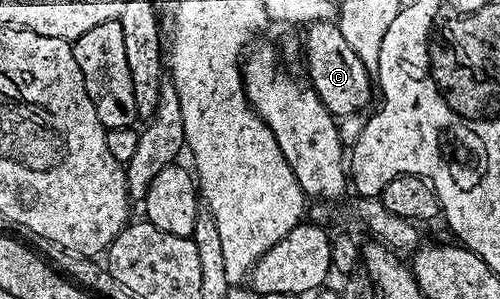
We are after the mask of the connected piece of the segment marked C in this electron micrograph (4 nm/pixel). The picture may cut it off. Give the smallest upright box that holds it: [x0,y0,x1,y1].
[304,22,372,117]

